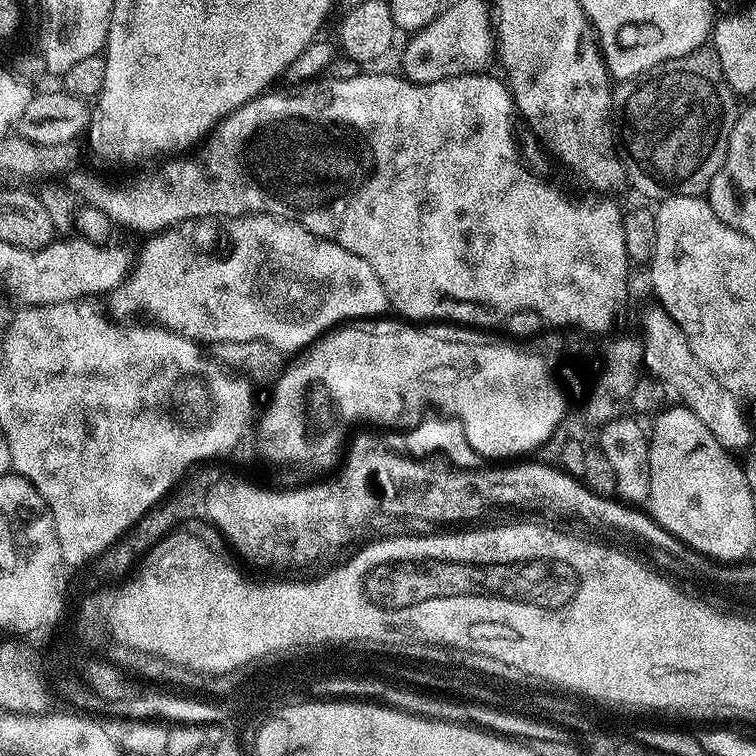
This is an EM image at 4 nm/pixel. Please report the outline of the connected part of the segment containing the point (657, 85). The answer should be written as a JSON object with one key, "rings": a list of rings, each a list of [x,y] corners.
{"rings":[[[708,46],[700,48],[697,52],[686,54],[682,58],[662,62],[650,69],[649,72],[643,72],[629,80],[619,81],[612,90],[612,139],[616,142],[616,153],[620,156],[622,166],[628,175],[627,183],[630,188],[632,184],[634,191],[641,192],[646,199],[652,200],[648,202],[659,202],[671,196],[704,196],[712,184],[712,179],[716,177],[718,170],[724,165],[730,134],[734,130],[738,115],[736,103],[738,103],[738,97],[730,90],[730,86],[722,74],[722,62],[718,62],[716,53]]]}

